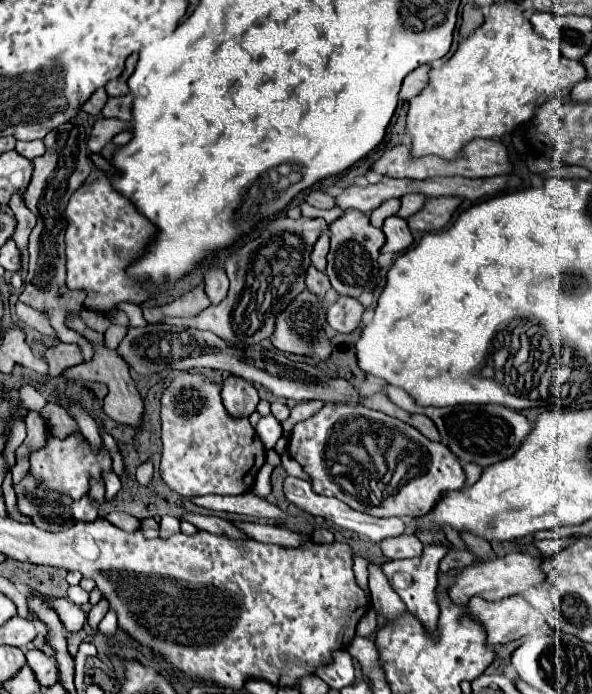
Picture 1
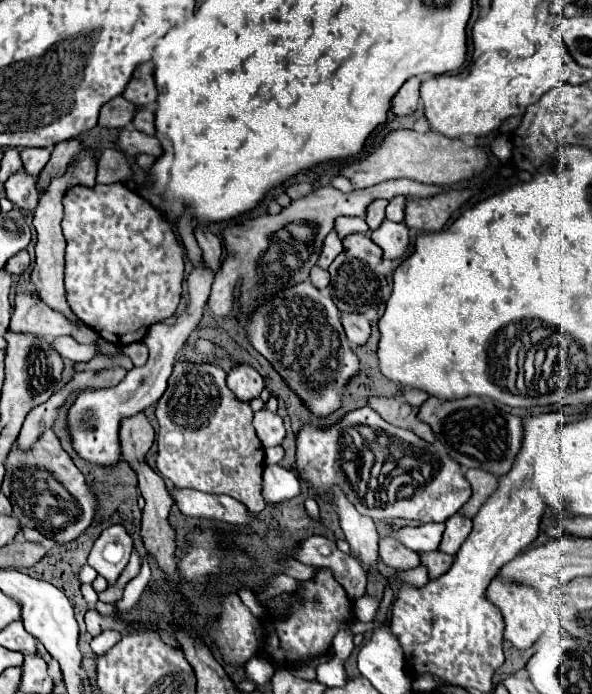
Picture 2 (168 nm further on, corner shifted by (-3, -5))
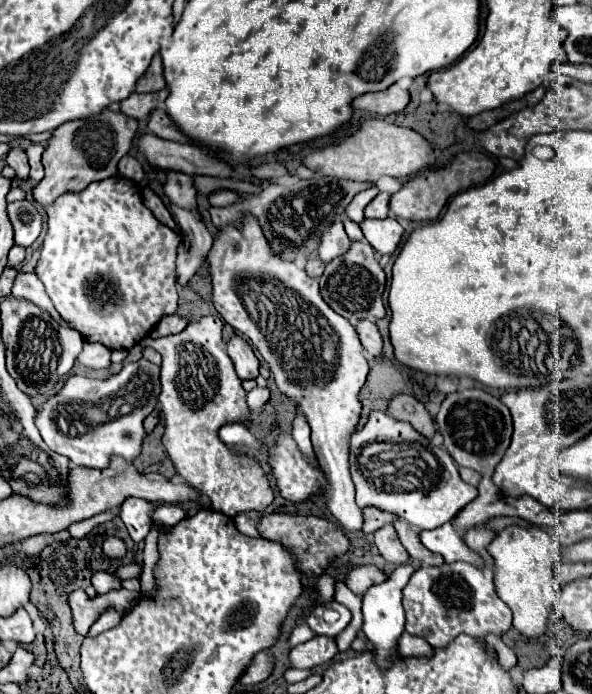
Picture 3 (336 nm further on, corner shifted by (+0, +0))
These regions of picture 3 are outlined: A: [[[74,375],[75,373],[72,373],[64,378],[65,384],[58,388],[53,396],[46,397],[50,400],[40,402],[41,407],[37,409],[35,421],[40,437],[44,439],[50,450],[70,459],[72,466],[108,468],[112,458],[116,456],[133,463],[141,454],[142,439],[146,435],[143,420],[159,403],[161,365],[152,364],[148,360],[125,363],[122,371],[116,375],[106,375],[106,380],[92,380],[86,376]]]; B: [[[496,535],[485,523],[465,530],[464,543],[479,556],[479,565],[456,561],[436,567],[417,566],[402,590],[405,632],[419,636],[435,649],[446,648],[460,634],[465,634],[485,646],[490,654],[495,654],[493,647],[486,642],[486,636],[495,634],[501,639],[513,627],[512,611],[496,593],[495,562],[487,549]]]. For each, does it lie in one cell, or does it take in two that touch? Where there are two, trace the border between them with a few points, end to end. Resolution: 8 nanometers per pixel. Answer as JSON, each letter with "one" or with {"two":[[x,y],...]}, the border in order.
{"A":"one","B":"one"}

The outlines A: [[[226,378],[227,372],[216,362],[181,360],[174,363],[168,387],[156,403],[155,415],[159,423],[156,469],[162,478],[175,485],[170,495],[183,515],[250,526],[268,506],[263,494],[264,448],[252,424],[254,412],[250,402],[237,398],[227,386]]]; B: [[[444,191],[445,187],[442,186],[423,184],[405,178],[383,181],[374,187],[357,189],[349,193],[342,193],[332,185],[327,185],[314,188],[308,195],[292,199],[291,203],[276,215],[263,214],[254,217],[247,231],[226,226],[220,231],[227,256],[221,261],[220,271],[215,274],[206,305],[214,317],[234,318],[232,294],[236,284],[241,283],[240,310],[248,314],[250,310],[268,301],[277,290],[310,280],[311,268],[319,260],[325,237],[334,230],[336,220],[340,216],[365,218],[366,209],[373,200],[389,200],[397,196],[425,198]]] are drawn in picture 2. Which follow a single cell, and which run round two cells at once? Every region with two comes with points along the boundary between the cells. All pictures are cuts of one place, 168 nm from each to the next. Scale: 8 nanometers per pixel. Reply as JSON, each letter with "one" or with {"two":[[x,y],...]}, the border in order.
{"A":{"two":[[175,488],[196,488],[203,492],[228,494],[257,515]]},"B":"one"}

